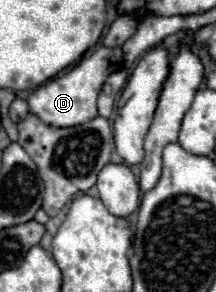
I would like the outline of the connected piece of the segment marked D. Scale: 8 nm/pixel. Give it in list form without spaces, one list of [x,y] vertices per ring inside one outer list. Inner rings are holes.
[[[108,47],[96,49],[90,57],[84,57],[82,61],[78,61],[64,75],[34,89],[28,97],[30,113],[34,113],[42,123],[46,123],[50,127],[76,127],[76,125],[92,121],[98,115],[96,99],[98,99],[100,87],[104,85],[106,77],[114,71],[112,63],[114,63],[112,49],[108,49]]]

